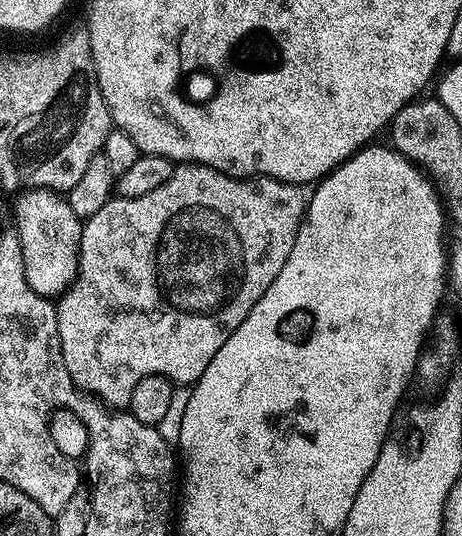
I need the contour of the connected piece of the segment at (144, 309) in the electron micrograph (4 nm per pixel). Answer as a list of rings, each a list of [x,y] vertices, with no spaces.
[[[181,164],[174,169],[171,180],[167,180],[167,184],[159,184],[155,192],[147,192],[147,196],[134,198],[114,196],[107,204],[103,204],[103,208],[99,208],[99,212],[95,212],[95,216],[84,219],[81,228],[81,251],[77,261],[77,279],[55,302],[63,364],[74,386],[86,395],[100,400],[106,407],[125,408],[131,400],[131,392],[135,392],[135,384],[139,384],[139,380],[143,380],[143,376],[148,374],[161,374],[174,384],[196,383],[197,379],[203,376],[207,364],[211,364],[215,352],[219,352],[219,348],[223,348],[223,344],[233,335],[235,328],[243,324],[251,308],[255,308],[255,304],[264,296],[267,288],[271,288],[275,276],[279,276],[283,264],[288,260],[297,235],[297,227],[301,225],[307,209],[306,195],[301,195],[297,190],[300,189],[295,188],[294,183],[280,182],[278,178],[228,178],[226,174],[212,170],[210,166]]]

